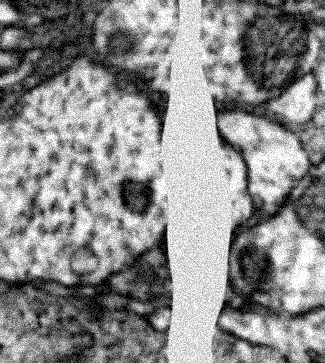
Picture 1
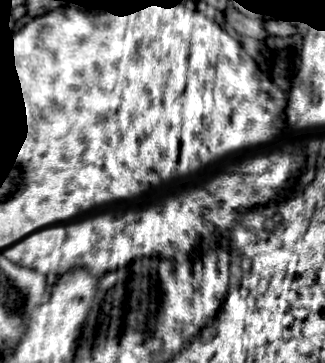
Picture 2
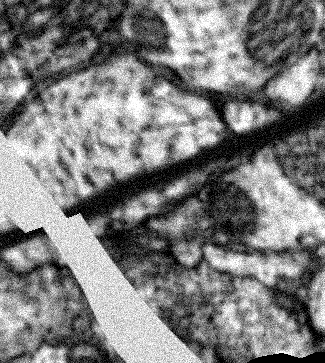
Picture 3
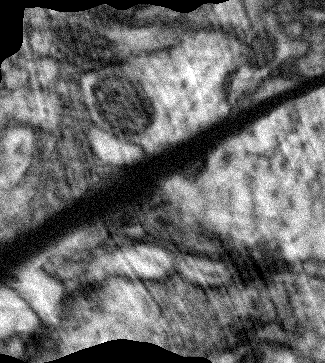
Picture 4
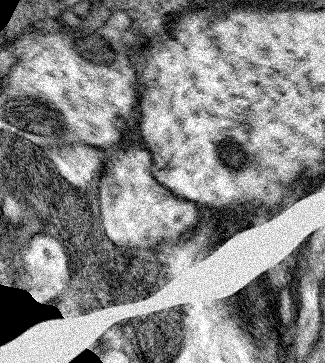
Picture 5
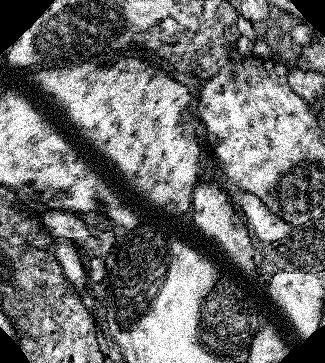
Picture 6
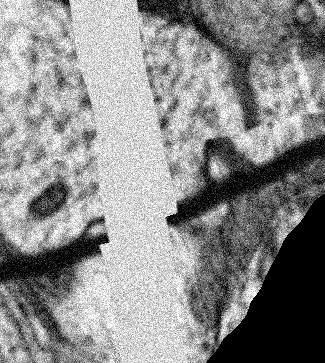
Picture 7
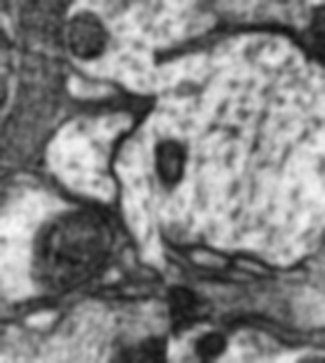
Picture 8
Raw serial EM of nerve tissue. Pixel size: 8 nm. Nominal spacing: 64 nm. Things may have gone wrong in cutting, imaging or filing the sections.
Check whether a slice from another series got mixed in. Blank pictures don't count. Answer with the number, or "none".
2

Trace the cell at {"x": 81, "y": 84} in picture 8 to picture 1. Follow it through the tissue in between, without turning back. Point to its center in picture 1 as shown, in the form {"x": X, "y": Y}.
{"x": 297, "y": 103}

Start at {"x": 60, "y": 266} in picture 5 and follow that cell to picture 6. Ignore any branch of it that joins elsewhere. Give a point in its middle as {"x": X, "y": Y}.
{"x": 295, "y": 296}

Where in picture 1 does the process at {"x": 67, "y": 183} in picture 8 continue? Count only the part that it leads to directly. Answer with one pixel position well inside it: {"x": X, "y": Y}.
{"x": 273, "y": 158}

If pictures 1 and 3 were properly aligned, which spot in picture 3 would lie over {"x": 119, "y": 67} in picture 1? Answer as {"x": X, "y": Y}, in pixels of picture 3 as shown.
{"x": 154, "y": 57}

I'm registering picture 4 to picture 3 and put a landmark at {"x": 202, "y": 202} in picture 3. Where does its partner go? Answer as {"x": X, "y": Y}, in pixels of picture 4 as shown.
{"x": 161, "y": 204}

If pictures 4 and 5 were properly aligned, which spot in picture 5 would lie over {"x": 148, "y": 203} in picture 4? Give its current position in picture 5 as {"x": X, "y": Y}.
{"x": 250, "y": 215}

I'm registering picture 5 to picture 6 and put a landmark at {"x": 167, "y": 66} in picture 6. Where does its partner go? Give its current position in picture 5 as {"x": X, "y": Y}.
{"x": 165, "y": 35}

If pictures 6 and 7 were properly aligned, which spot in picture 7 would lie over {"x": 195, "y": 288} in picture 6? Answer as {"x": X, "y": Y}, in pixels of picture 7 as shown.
{"x": 182, "y": 255}

